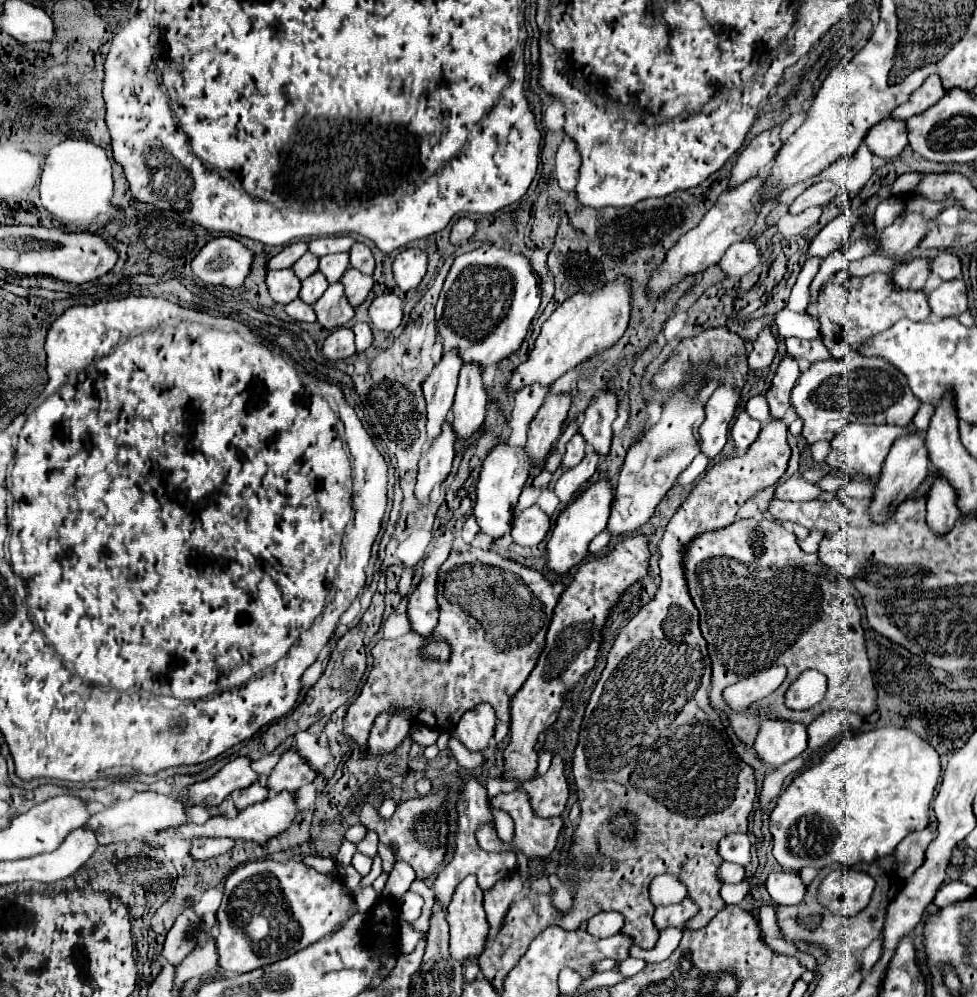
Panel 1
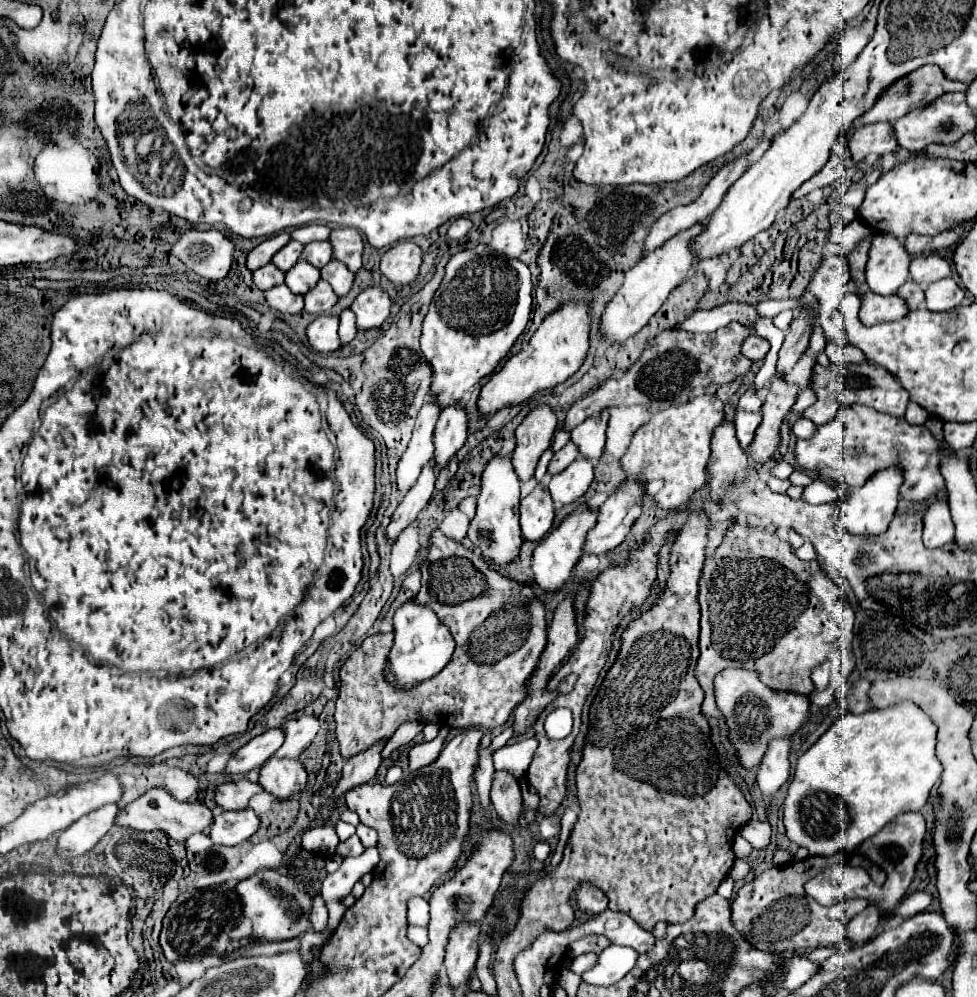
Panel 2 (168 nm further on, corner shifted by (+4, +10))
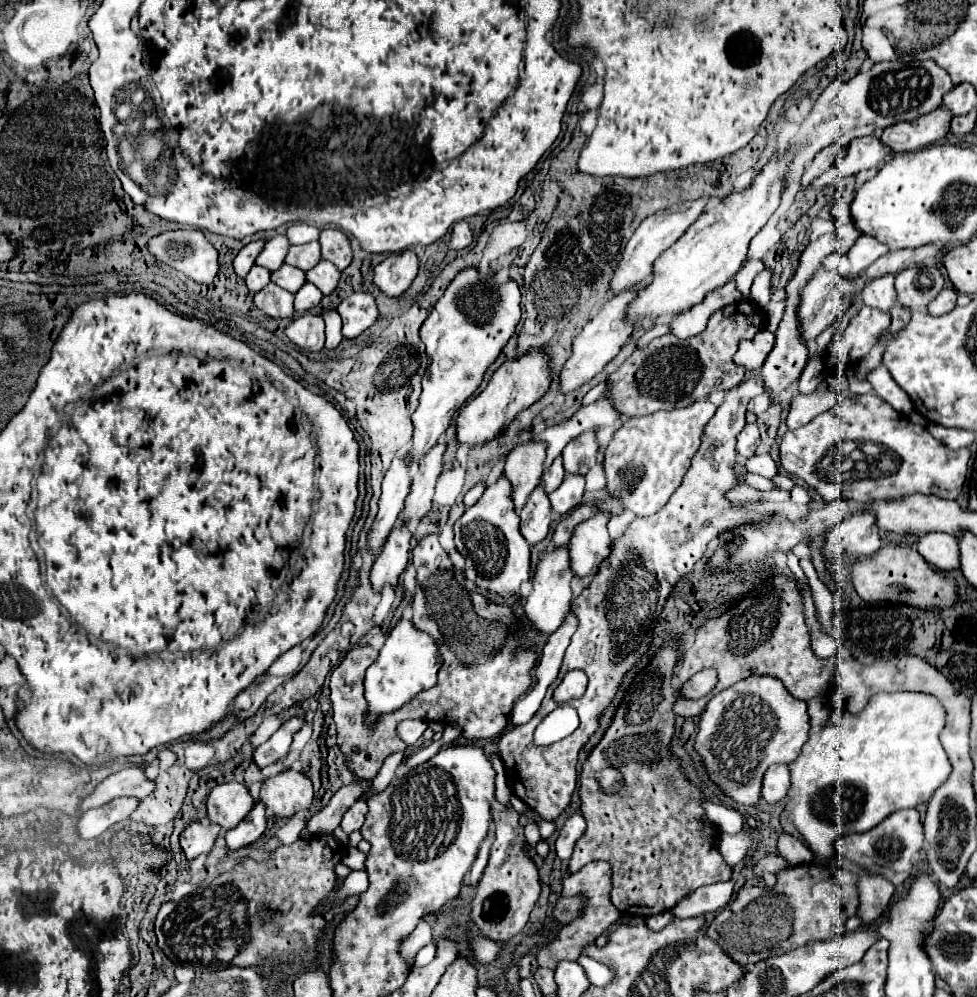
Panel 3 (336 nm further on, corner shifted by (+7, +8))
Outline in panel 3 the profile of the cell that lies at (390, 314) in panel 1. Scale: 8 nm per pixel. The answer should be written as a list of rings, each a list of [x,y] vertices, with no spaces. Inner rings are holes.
[[[358,292],[348,296],[346,300],[340,302],[336,308],[342,316],[342,334],[344,338],[356,338],[360,336],[366,328],[370,328],[378,320],[378,306],[372,294]]]

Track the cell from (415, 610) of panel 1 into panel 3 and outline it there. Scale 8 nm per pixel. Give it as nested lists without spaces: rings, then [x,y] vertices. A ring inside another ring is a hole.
[[[400,620],[386,638],[386,644],[380,650],[378,660],[366,670],[366,700],[370,720],[374,720],[382,712],[394,712],[402,704],[410,702],[422,690],[428,690],[436,684],[438,668],[442,666],[442,656],[436,648],[436,642],[430,634],[418,632],[412,626],[412,620]]]

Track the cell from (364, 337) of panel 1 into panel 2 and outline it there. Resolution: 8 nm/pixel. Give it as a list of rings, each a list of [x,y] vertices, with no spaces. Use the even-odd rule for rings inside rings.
[[[343,310],[339,316],[339,340],[341,340],[341,344],[349,344],[355,338],[355,334],[357,334],[357,328],[355,328],[353,312]]]

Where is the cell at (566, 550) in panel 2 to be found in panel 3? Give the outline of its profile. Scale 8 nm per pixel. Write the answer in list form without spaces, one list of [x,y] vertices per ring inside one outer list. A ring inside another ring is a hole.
[[[568,546],[548,548],[548,550],[540,552],[540,560],[536,564],[536,572],[534,572],[534,580],[532,580],[532,592],[524,604],[526,618],[536,626],[536,630],[540,634],[546,634],[546,636],[552,634],[564,620],[564,616],[570,608],[570,602],[572,602],[572,590],[570,590],[572,578],[574,578],[574,574],[570,570]]]

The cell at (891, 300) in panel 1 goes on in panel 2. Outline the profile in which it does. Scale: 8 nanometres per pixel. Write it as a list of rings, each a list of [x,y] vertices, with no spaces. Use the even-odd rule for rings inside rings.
[[[867,292],[863,296],[861,302],[861,310],[859,310],[859,320],[865,326],[875,326],[879,322],[891,322],[891,320],[899,320],[907,314],[905,304],[901,302],[901,298],[889,296],[889,298],[881,298],[879,294]]]

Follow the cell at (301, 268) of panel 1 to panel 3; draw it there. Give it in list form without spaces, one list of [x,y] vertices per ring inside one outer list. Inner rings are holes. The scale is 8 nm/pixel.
[[[274,236],[266,242],[264,250],[260,252],[260,256],[256,258],[256,264],[264,266],[266,270],[274,272],[278,270],[282,264],[284,264],[284,258],[286,258],[286,252],[290,248],[290,242],[286,240],[286,236]]]

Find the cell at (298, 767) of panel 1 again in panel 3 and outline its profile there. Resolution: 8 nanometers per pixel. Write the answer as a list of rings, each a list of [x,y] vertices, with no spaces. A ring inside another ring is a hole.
[[[284,770],[262,782],[260,800],[274,812],[278,818],[290,818],[298,810],[306,810],[312,804],[314,792],[312,782],[306,774],[298,770]]]

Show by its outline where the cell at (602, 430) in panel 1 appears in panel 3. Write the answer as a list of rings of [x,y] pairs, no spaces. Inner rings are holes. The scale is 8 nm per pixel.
[[[596,430],[594,432],[584,432],[578,436],[578,440],[572,440],[564,452],[564,470],[568,474],[586,474],[594,464],[598,456],[598,440],[596,440]]]

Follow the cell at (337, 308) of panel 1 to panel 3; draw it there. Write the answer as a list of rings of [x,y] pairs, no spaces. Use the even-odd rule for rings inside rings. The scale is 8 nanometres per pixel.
[[[306,282],[300,290],[298,290],[298,294],[296,294],[296,300],[294,300],[294,308],[296,308],[296,312],[308,312],[310,308],[314,308],[314,306],[318,306],[320,304],[320,300],[322,300],[322,292],[314,286],[314,284],[310,284],[310,282]]]

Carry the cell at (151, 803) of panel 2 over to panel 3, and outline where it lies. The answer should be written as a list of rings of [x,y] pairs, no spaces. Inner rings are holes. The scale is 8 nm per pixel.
[[[198,820],[190,822],[186,826],[186,830],[180,834],[180,846],[182,846],[186,858],[192,860],[200,854],[208,854],[214,846],[214,840],[218,838],[218,834],[220,834],[218,824],[208,824],[206,822],[206,826],[204,826]]]

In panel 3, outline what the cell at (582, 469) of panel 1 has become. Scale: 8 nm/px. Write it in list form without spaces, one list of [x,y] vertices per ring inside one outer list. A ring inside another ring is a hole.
[[[568,474],[562,480],[562,484],[550,494],[552,508],[564,516],[564,514],[572,512],[582,502],[582,494],[584,494],[584,476]]]

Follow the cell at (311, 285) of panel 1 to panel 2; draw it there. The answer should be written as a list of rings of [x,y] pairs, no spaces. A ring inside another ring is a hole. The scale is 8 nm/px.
[[[297,262],[291,270],[285,272],[285,284],[293,294],[305,294],[315,282],[319,282],[321,274],[315,266],[309,266],[307,262]]]

